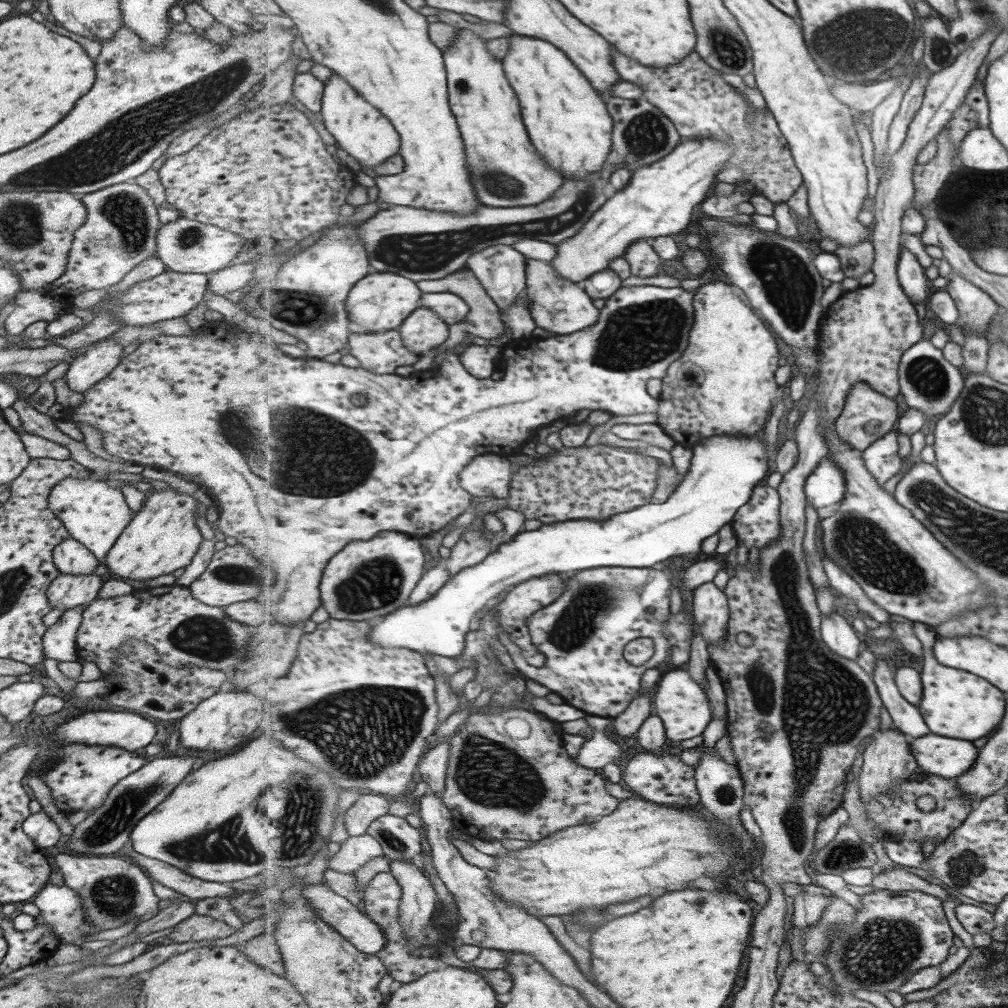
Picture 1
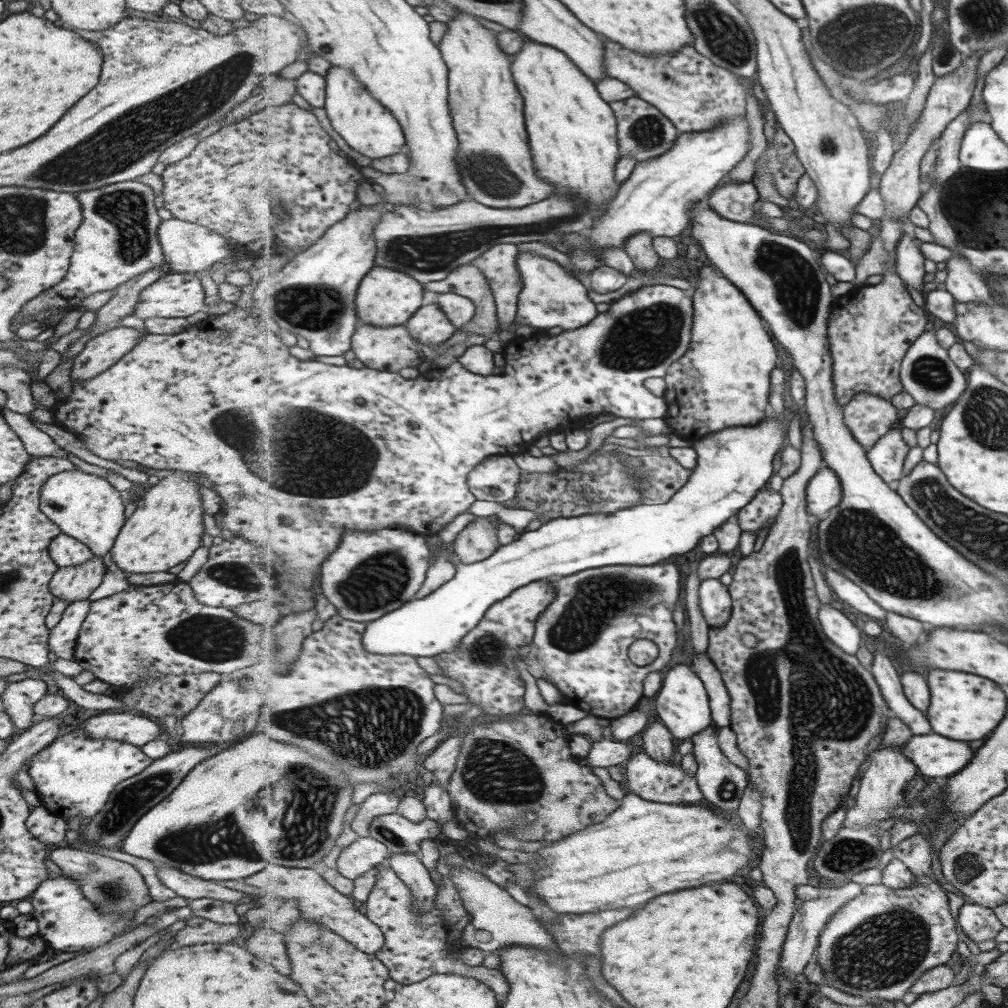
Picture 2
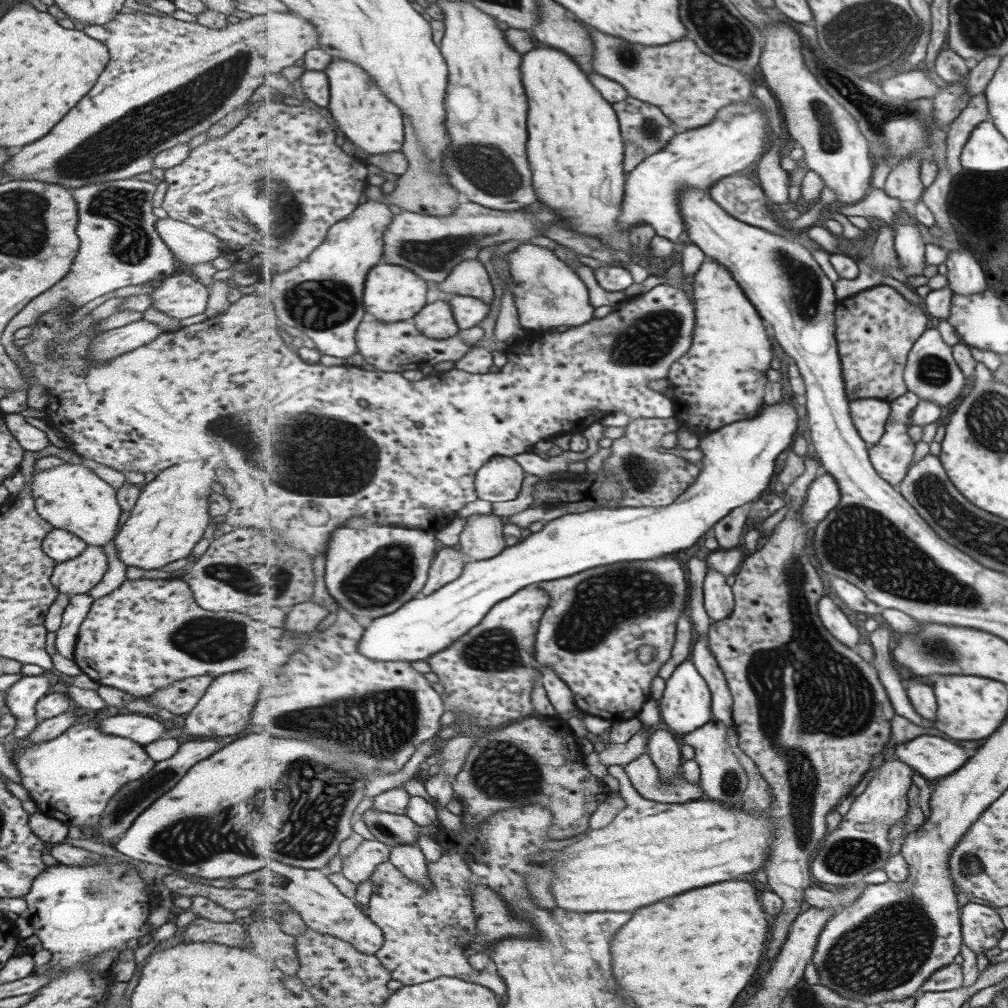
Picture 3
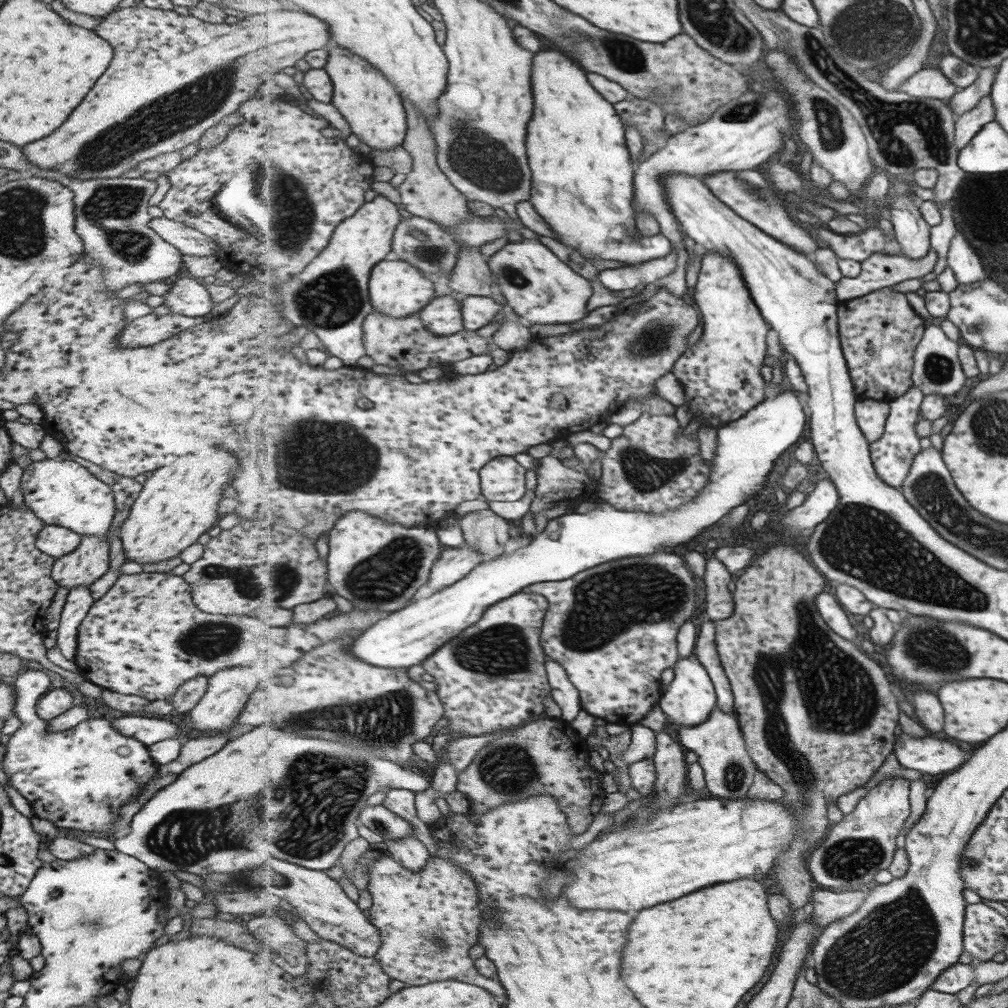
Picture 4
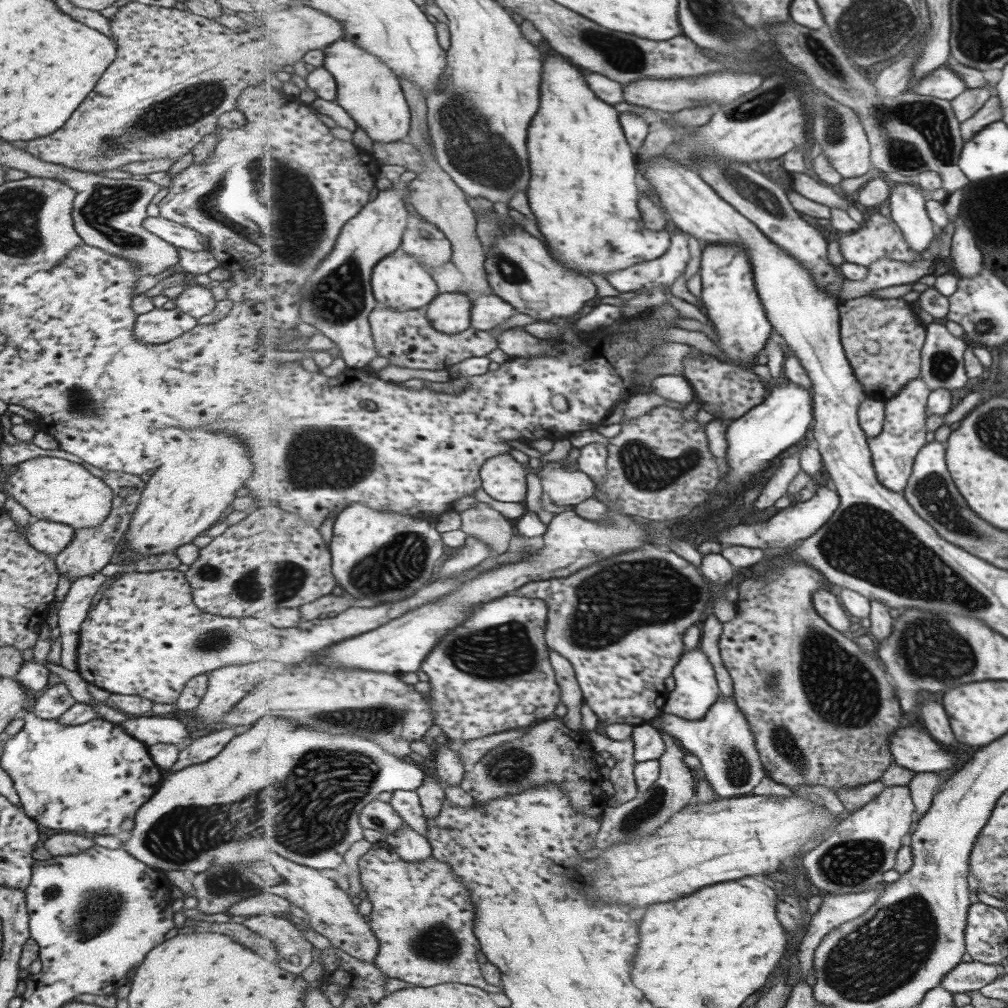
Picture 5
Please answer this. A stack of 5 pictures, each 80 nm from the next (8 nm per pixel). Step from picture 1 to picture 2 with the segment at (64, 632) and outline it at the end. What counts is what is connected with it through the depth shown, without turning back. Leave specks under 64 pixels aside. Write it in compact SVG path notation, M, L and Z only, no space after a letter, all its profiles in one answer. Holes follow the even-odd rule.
M89 599L70 602L61 614L59 622L49 630L47 644L55 656L74 660L75 639L89 607Z

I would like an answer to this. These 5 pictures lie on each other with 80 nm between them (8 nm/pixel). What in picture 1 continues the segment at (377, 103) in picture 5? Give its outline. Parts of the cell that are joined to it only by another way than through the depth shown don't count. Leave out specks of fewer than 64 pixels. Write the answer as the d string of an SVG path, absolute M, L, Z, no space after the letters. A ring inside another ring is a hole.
M334 72L326 82L321 114L326 130L337 140L343 150L361 164L361 170L372 173L374 166L399 154L402 136L398 129L340 74Z

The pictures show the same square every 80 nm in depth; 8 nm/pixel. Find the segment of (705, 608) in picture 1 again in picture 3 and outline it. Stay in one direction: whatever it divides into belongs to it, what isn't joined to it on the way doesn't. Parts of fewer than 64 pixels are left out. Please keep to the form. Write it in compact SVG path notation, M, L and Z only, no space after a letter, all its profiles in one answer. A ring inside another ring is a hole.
M708 569L704 580L704 603L713 621L729 619L736 600L734 589L728 583L728 576L715 569Z

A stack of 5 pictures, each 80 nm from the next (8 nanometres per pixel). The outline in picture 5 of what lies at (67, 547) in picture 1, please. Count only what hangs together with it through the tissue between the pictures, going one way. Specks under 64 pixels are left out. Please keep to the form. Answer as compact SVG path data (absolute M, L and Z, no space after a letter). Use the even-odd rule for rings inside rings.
M31 519L26 526L26 541L39 552L54 556L70 544L74 530L63 523Z

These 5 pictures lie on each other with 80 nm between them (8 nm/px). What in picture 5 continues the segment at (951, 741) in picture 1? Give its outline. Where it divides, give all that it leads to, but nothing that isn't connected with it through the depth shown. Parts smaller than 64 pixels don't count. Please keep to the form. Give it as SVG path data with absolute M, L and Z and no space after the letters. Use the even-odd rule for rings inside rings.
M899 728L891 736L891 753L895 763L915 773L941 772L951 768L955 754L941 748L933 738L921 728Z

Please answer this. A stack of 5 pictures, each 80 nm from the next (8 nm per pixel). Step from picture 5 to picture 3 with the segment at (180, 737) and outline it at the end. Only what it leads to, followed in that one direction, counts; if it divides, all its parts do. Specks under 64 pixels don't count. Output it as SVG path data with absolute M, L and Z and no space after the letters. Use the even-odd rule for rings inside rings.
M117 714L94 723L97 724L97 728L101 728L103 734L126 738L141 746L169 735L161 721L154 719L153 715Z

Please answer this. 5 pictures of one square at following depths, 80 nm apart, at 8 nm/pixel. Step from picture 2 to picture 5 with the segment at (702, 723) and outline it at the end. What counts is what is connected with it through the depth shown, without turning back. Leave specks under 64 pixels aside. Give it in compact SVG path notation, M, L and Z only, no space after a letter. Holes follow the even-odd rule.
M700 644L690 651L684 651L675 667L673 676L675 688L669 692L664 712L685 718L685 720L703 720L710 708L722 696L722 690L718 683L715 665L709 660L709 656L705 654Z

